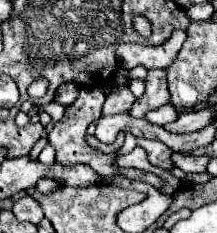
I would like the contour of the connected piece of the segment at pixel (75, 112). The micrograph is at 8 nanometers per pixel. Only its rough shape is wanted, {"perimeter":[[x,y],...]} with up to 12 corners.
{"perimeter":[[80,90],[54,124],[48,142],[60,164],[90,164],[100,176],[162,180],[138,168],[118,168],[118,152],[86,142],[104,94]]}

